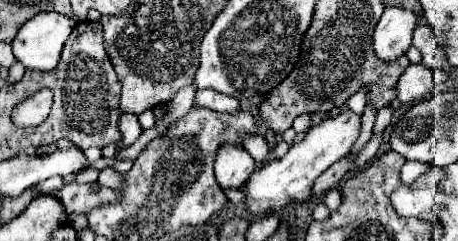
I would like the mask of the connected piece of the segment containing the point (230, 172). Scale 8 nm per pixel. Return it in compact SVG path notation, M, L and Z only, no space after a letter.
M222 147L214 163L214 173L222 189L242 189L254 173L254 159L244 147Z

